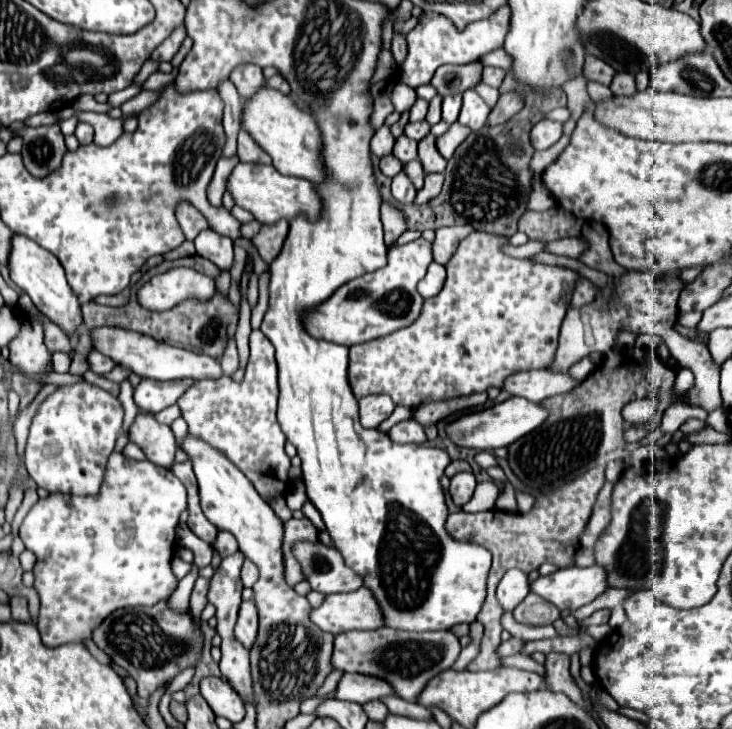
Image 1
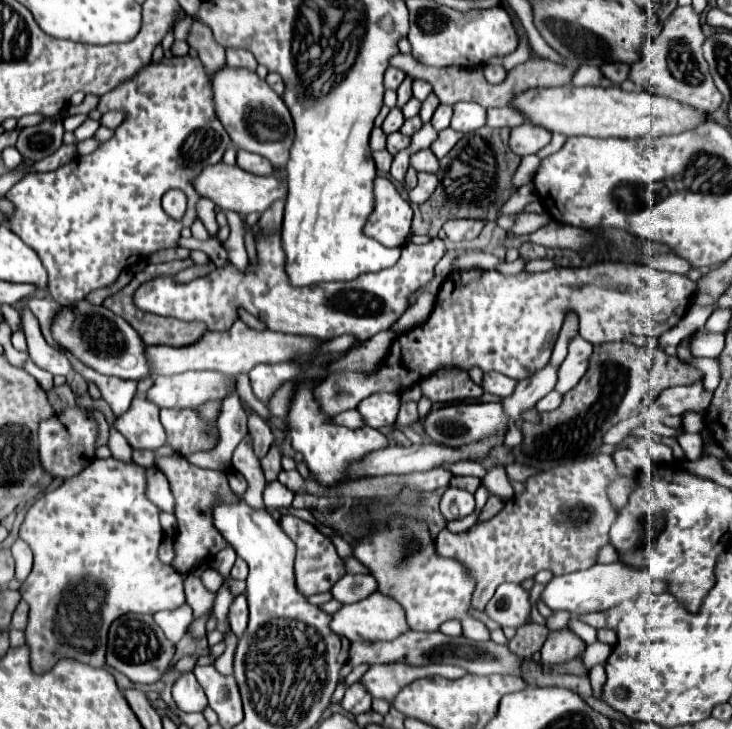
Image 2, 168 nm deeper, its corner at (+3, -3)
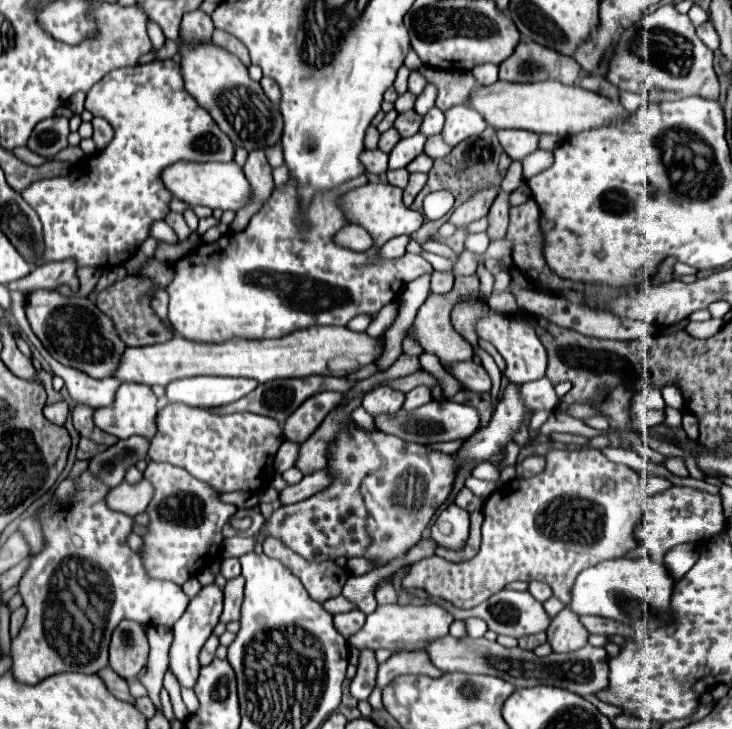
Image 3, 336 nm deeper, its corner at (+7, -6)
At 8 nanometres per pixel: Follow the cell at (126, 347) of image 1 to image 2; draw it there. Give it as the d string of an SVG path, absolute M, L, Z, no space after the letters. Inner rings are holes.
M78 301L78 305L74 307L64 307L60 315L54 319L52 335L84 365L98 369L98 373L102 375L114 375L120 379L134 379L134 381L150 377L146 343L122 317L110 313L102 305L90 305L88 301Z

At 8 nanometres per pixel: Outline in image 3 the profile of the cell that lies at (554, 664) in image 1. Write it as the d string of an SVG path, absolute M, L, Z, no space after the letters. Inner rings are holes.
M570 608L558 612L548 628L548 642L554 652L574 652L588 644L588 636L590 632L586 632L578 614L570 612Z

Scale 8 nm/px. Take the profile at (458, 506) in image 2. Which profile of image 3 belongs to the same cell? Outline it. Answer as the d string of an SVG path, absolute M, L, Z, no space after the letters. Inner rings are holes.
M450 504L430 528L430 540L436 542L438 548L462 550L468 540L468 518L470 514L456 504Z

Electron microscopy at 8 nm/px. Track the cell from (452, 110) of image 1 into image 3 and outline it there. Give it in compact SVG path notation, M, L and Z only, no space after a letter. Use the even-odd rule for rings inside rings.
M434 106L434 108L424 116L424 122L422 122L420 132L422 132L424 136L434 136L434 134L440 134L440 132L442 132L442 126L444 126L444 112Z

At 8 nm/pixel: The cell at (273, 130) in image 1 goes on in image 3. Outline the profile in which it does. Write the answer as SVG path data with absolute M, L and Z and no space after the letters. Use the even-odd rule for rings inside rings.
M180 40L180 72L184 78L186 92L210 112L220 130L246 150L266 148L280 142L282 136L282 114L264 94L262 86L248 76L246 66L236 56L230 56L224 48L210 44L182 44ZM244 86L244 88L242 88Z

